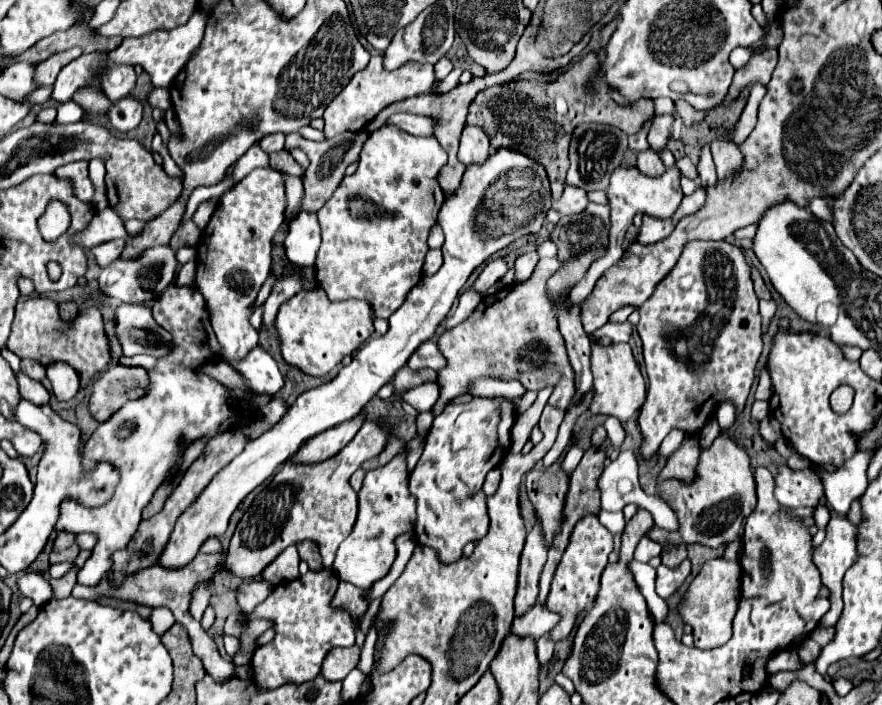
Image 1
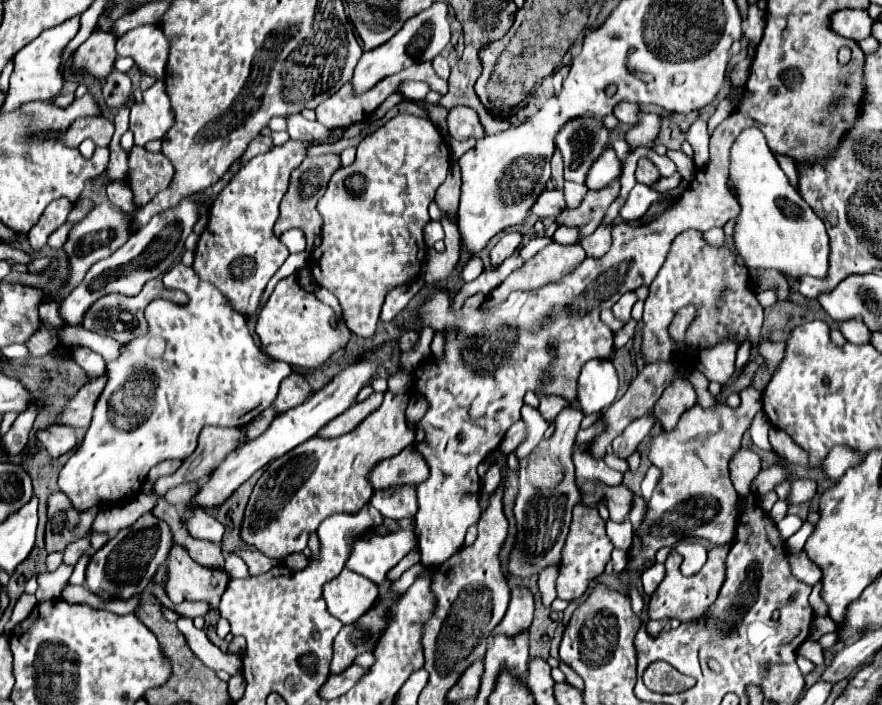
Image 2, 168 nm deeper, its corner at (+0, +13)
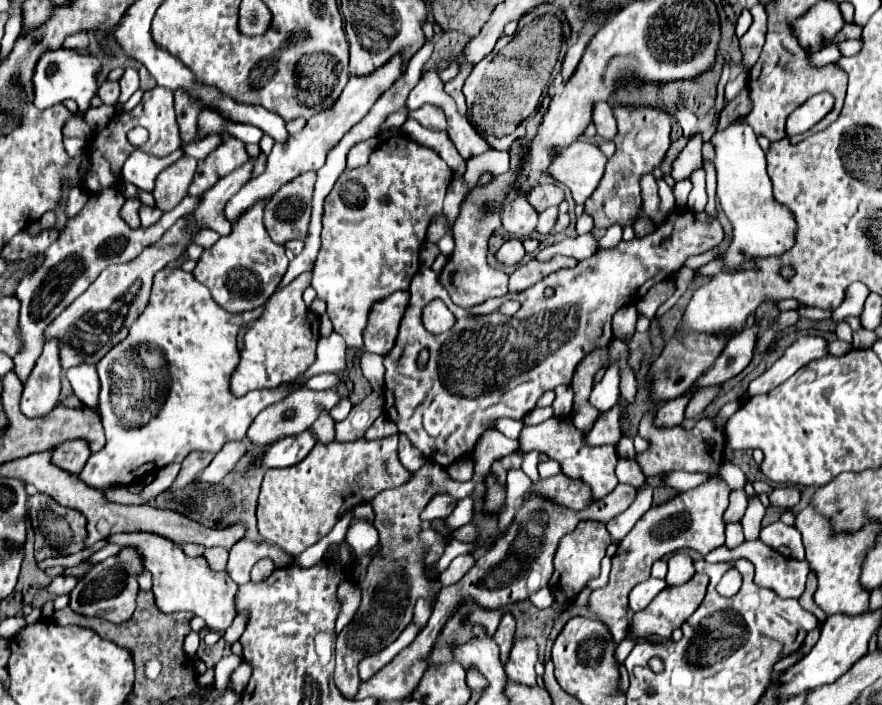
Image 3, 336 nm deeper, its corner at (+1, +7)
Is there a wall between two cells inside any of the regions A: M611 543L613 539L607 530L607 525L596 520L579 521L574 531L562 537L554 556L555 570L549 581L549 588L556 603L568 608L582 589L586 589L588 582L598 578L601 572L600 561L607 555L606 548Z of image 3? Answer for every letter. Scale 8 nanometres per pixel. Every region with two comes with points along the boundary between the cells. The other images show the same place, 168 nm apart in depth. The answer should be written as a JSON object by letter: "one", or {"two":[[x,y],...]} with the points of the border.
{"A":"one"}

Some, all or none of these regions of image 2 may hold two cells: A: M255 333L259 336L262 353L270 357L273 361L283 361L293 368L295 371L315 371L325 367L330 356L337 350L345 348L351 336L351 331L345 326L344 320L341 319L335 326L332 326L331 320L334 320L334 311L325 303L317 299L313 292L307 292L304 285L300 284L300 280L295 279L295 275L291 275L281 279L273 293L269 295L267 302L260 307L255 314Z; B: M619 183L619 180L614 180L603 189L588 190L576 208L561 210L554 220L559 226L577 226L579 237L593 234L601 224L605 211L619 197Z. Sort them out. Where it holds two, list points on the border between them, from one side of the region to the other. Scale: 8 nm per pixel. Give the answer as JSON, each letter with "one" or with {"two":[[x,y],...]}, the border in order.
{"A":"one","B":"one"}

